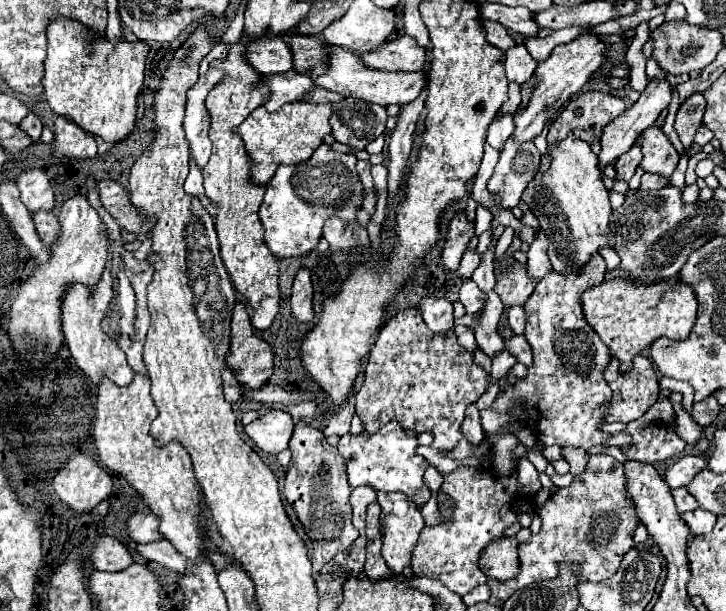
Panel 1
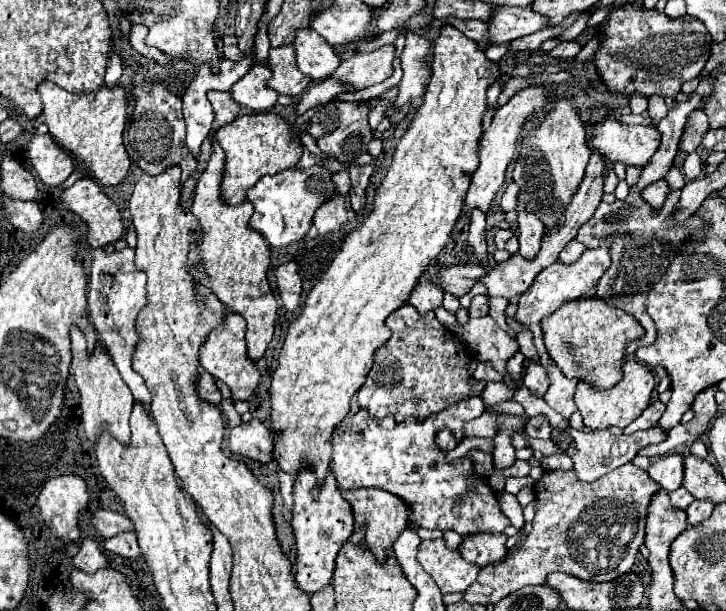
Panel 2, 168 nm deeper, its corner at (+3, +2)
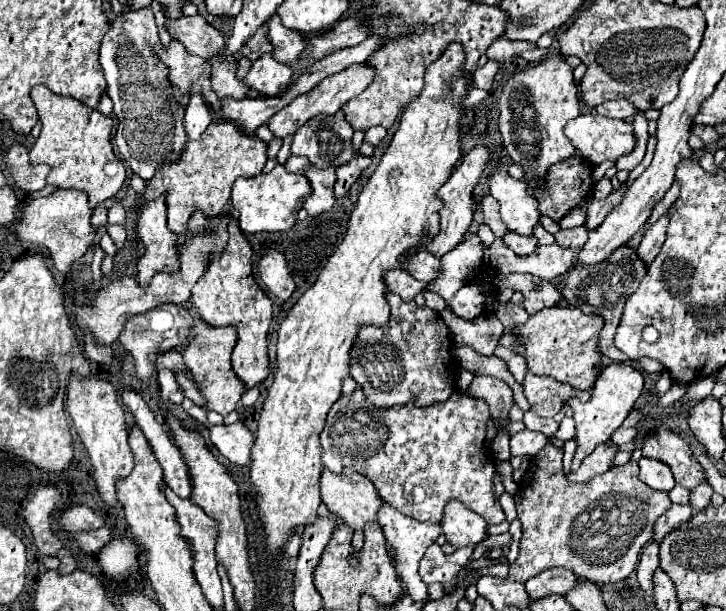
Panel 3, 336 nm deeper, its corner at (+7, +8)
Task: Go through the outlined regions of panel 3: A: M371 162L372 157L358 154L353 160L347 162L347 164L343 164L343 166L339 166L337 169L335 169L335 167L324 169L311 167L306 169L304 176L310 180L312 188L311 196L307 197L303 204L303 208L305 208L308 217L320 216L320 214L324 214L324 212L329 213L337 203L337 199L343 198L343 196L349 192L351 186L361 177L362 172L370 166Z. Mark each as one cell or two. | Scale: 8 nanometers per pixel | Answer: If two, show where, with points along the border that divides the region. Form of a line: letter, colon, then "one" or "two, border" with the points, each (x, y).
A: two, border (336, 169), (333, 187), (333, 194), (336, 199)

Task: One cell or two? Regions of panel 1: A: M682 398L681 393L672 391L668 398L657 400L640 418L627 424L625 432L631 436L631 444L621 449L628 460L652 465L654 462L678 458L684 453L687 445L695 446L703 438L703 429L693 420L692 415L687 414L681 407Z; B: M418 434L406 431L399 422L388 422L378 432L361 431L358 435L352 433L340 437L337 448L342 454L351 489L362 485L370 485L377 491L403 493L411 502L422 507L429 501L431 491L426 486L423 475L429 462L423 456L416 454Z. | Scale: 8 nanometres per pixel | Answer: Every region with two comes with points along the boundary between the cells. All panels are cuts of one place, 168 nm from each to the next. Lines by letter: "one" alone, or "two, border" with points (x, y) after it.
A: two, border (669, 396), (676, 414), (675, 432), (687, 444)
B: one

